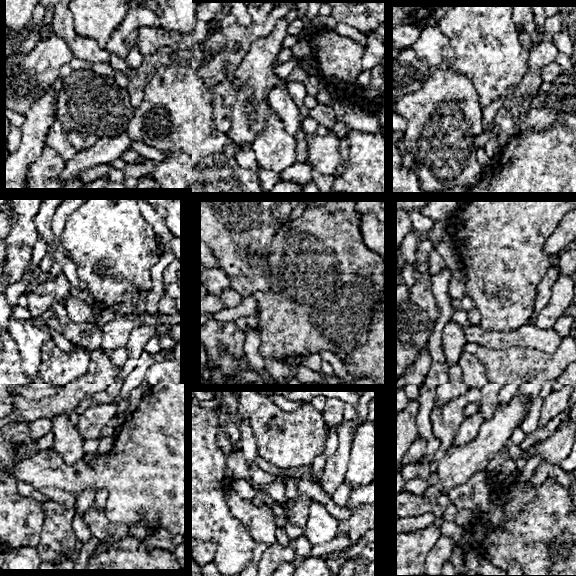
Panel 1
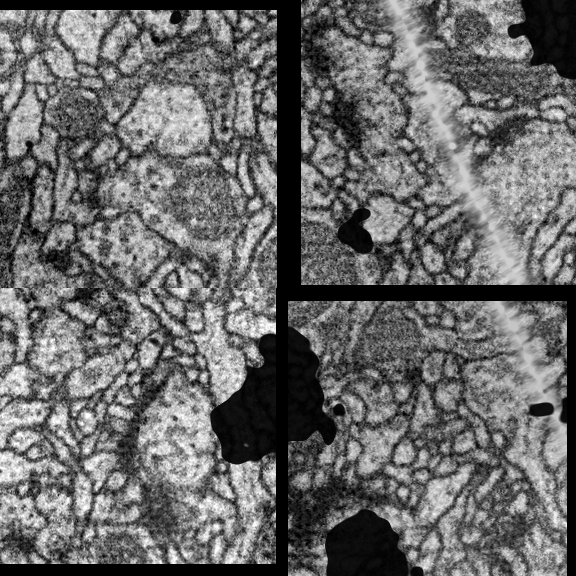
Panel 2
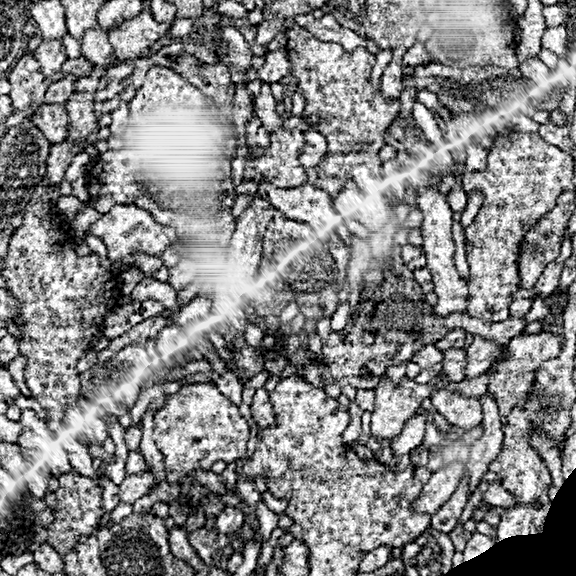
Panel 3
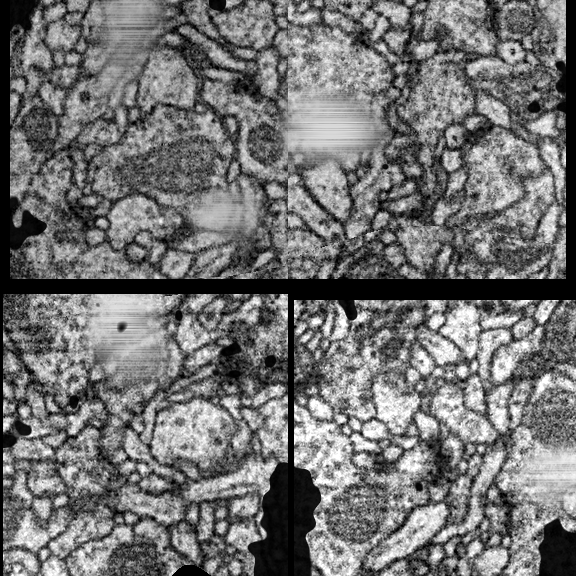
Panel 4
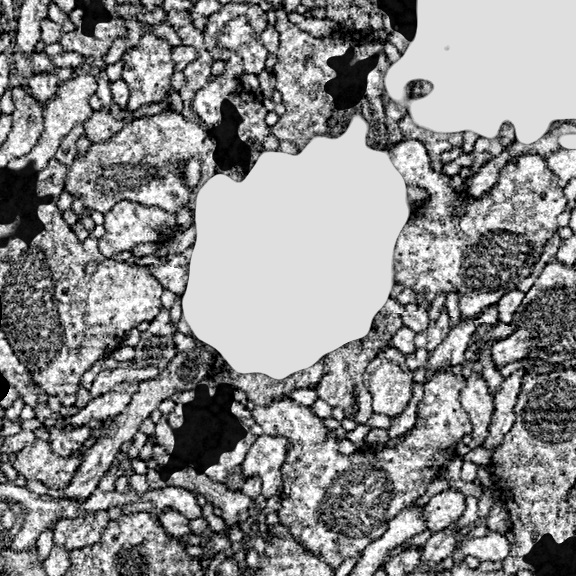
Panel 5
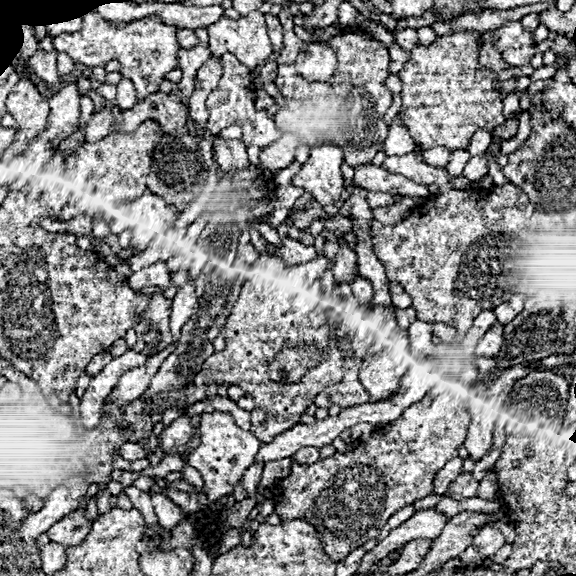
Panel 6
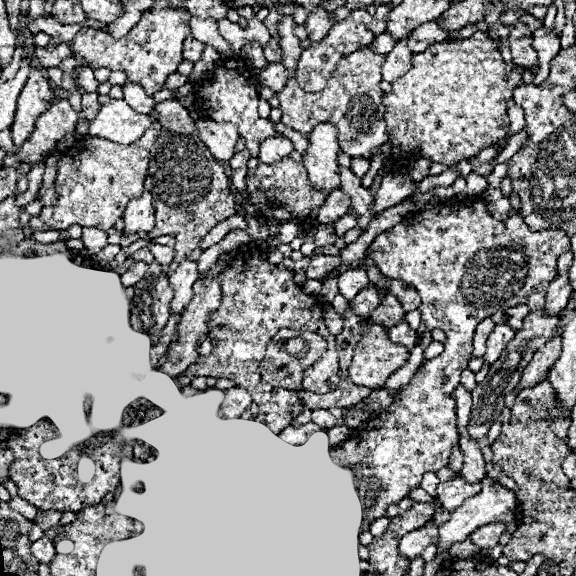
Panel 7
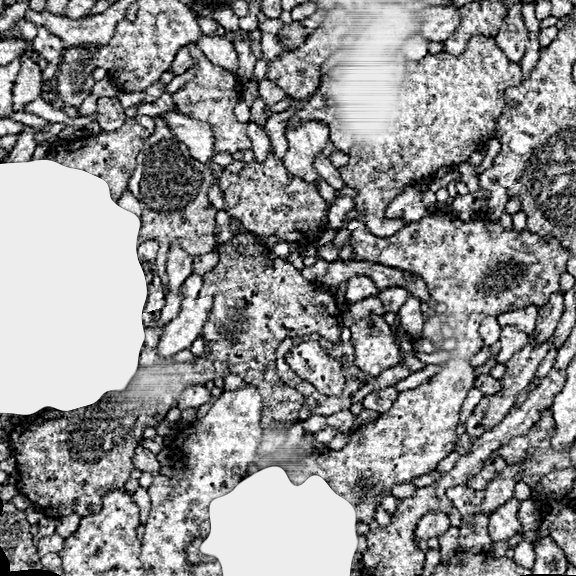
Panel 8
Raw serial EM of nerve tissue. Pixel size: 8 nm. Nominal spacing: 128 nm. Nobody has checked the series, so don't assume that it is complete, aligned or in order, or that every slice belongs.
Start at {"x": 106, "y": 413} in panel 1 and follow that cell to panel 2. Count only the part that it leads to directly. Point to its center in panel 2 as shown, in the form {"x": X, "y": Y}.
{"x": 87, "y": 421}

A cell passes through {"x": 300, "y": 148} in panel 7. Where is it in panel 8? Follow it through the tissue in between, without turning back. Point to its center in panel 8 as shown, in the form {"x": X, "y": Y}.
{"x": 259, "y": 116}

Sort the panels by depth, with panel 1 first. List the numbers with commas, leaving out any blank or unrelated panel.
1, 2, 3, 4, 5, 6, 7, 8

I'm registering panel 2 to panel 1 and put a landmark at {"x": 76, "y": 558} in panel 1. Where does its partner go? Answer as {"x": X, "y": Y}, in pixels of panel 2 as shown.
{"x": 75, "y": 559}

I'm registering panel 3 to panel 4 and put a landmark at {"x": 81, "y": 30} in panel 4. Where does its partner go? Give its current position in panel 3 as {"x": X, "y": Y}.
{"x": 75, "y": 43}

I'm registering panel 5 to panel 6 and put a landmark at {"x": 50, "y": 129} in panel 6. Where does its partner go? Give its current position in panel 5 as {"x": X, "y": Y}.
{"x": 46, "y": 130}

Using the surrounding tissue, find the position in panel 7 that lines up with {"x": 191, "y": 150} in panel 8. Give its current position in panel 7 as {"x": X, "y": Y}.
{"x": 199, "y": 147}

